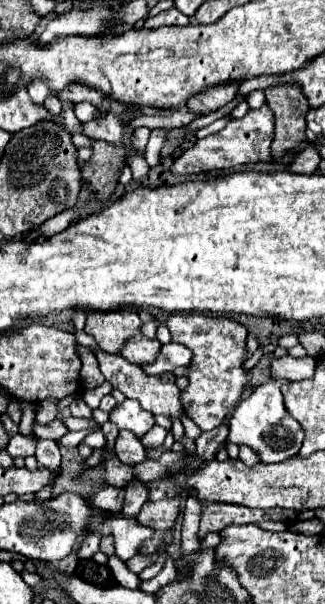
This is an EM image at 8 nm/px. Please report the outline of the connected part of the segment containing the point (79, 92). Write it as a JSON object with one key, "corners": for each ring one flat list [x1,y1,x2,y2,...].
{"corners":[[71,86,71,88,65,88,65,92,59,94,59,98,61,98,61,101,71,100,74,104,83,101,99,104,105,100,101,92,87,88,86,86]]}

